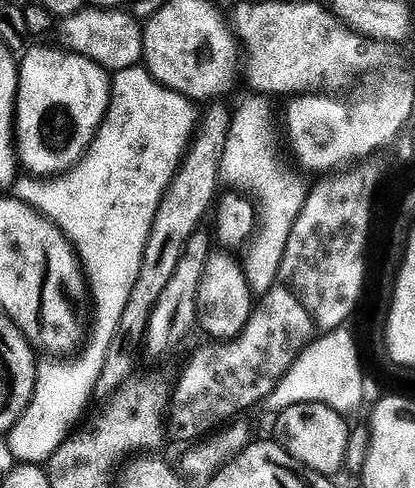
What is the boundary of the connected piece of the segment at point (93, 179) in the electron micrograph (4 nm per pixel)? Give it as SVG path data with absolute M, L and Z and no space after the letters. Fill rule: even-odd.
M147 68L119 70L110 81L108 113L90 146L94 155L86 155L85 165L80 170L77 168L71 175L41 184L44 186L36 193L40 200L39 212L64 232L64 236L76 250L87 288L98 291L98 295L110 295L98 299L112 299L112 295L120 299L122 291L130 291L130 275L139 275L140 268L136 265L136 257L144 257L146 251L146 245L142 245L142 239L148 239L144 231L152 229L150 217L156 217L154 207L159 207L162 203L164 192L180 170L180 163L184 160L198 128L198 113L192 109L195 109L193 102L155 81ZM62 183L78 183L80 187L76 189L80 191L74 191L72 195L68 191L62 193Z

